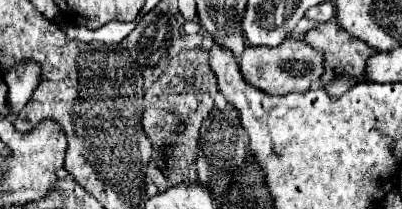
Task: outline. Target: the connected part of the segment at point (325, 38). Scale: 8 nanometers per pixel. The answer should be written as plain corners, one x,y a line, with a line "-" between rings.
335,21
321,23
307,31
303,41
307,41
317,51
323,51
325,55
325,73
321,75
323,85
329,85
343,75
359,79
361,83
365,81
367,59
375,51
367,43
351,37

